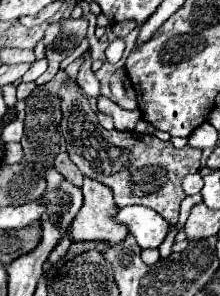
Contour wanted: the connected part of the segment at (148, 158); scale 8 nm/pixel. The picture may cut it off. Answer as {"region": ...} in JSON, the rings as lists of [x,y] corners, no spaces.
{"region":[[[68,79],[68,87],[64,87],[64,91],[60,91],[60,95],[62,95],[62,115],[64,115],[60,125],[62,125],[62,131],[64,131],[66,145],[68,145],[68,155],[70,155],[72,163],[82,171],[82,175],[110,187],[118,207],[146,205],[146,207],[158,211],[170,225],[176,225],[180,203],[186,197],[184,191],[182,191],[182,179],[188,173],[196,173],[200,169],[200,151],[190,147],[190,145],[186,145],[184,149],[176,149],[172,145],[172,141],[164,143],[156,135],[136,135],[134,131],[122,133],[122,131],[116,131],[116,129],[112,129],[112,131],[102,129],[98,119],[96,119],[96,113],[88,105],[88,99],[82,95],[80,87],[74,85],[72,79]]]}

